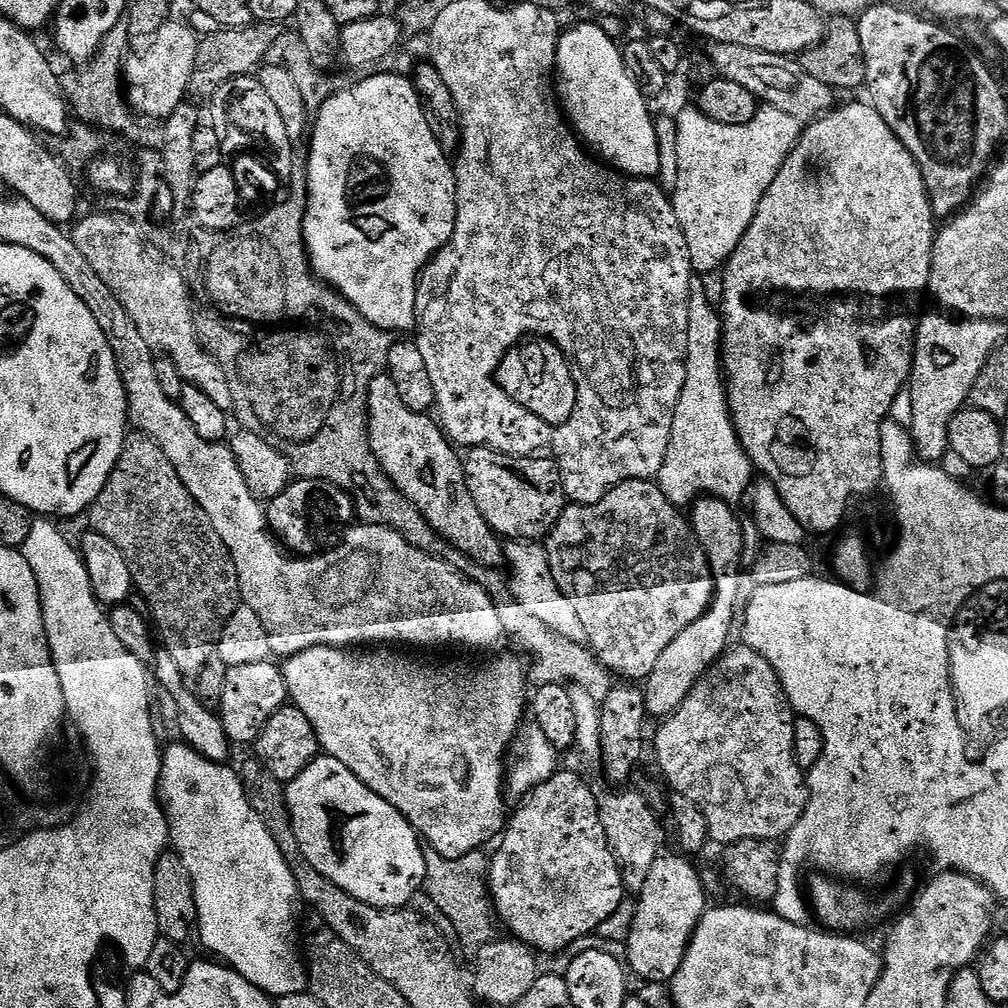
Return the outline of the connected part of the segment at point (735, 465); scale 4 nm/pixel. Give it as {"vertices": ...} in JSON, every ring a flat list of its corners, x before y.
{"vertices":[[700,286,693,287,688,296,686,338,686,382,674,410,670,442,658,483,662,494,677,506,688,506,701,498,737,502,743,496,745,499,754,480,754,469,728,409,728,390,722,371,722,317]]}

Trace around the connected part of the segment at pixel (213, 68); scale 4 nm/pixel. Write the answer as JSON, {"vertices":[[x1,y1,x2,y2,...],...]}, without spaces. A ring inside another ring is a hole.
{"vertices":[[254,22,248,28,226,28,213,36,203,37,196,50,191,95,208,98,234,77,253,75,265,63,264,55,279,42,280,28,276,22]]}

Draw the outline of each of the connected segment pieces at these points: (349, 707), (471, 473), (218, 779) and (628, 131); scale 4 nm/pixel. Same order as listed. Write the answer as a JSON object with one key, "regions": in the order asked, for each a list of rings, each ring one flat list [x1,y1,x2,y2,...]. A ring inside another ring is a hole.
{"regions":[[[314,646,310,650,302,650,298,654,287,657,283,661,282,671,284,673,284,681,288,687,288,700,294,705,298,710,302,710,302,714,306,714,306,718,310,718,310,726,314,726,314,734,318,734,318,742,320,743,321,749,327,755,338,758,338,762,342,762,342,766,346,766,346,770,350,770,357,776,363,784,366,785,370,790,374,790,374,794,378,794,386,802,390,802,390,806,394,806,394,810,398,810,404,815,408,821,412,824,412,828,416,833,418,833,423,840,428,842,430,846,442,854,444,858,448,859,458,859,462,858,463,855,470,854,472,851,478,851,483,849,486,844,490,843,492,840,495,841,497,837,503,833,506,827,506,812,504,816,504,800,506,801,506,757,509,755,512,742,516,738,517,732,520,731,522,727,522,721,526,716,526,701,530,696,530,676,526,671,526,664,519,660,516,656,500,656,497,660,492,660,489,664,484,664,480,669,475,672,472,668,459,668,456,664,423,664,420,660,411,660,408,656,403,656,403,651,400,650,389,650,384,646,372,646,367,650,357,650,355,647,349,646,347,648,331,648,330,646]],[[473,448,467,455,463,457,466,486,492,531,508,540,543,541,566,507,557,461,543,460,540,454,507,456,493,448]],[[183,742,169,743,163,749,160,762,160,802,164,809,164,815,168,818,168,830,171,843,174,850,182,858,186,870,192,876,192,885,194,886,194,898,196,899,196,919,198,921,198,936,200,940,213,952,213,957,219,958,229,968,233,968,246,982,258,986,262,991,268,993,273,998,279,998,286,994,298,994,308,988,308,969,303,955,296,953,296,943,301,943,302,936,296,933,296,904,301,903,300,891,296,885,294,874,290,874,290,866,286,866,286,858,282,858,282,850,278,850,278,842,266,830,260,816,254,814,250,802,244,793,244,787,240,781,237,769,228,768,227,763,216,764,208,760,202,754,198,754,191,746]],[[576,22,561,31,554,87,572,131,603,163,626,176,656,178,660,175,656,121,648,113,649,101,626,74,624,54,616,43,596,22]]]}

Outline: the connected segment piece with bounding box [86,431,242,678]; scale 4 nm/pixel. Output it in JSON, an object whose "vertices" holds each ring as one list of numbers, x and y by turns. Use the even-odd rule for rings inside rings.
{"vertices":[[133,431,124,437,124,449,118,458,118,462,114,466,114,470,110,474,110,478,106,482,106,486,102,486,102,490,98,494,98,498,92,503,92,507,86,513,86,519,89,520,91,531,102,534,106,538,110,538,110,542,114,542,114,546,118,546,118,550,122,550,122,556,126,558,126,562,132,571,132,582,137,593,144,595,144,600,148,603,148,608,152,611,150,614,151,623,154,625,155,631,164,639,162,644,163,651,170,654,170,658,174,658,174,662,178,662,178,670,184,672,185,677,192,678,195,672,200,672,208,664,208,659,213,659,216,646,220,638,220,631,224,628,224,624,232,616,237,608,241,607,240,598,240,579,236,573,236,567,232,561,232,553,229,545,224,545,221,529,212,525,210,518,206,518,206,510,202,510,202,506,198,506,198,502,194,502,194,498,190,494,190,490,186,490,186,486,182,482,182,478,178,478,178,474,174,470,174,466,170,462,170,458,166,458,166,454,161,450,150,437,142,432]]}

